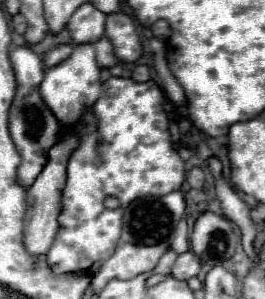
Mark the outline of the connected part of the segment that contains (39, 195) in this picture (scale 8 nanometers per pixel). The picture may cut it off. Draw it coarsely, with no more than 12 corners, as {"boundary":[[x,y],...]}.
{"boundary":[[75,134],[49,152],[27,190],[23,244],[47,254],[57,234],[65,168]]}

